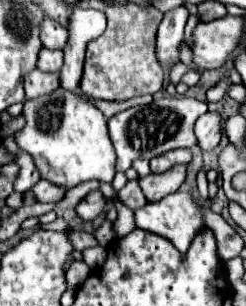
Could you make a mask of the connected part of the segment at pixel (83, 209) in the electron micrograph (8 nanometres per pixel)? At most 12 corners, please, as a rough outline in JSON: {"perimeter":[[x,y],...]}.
{"perimeter":[[94,190],[76,212],[82,220],[94,220],[104,212],[102,192]]}

